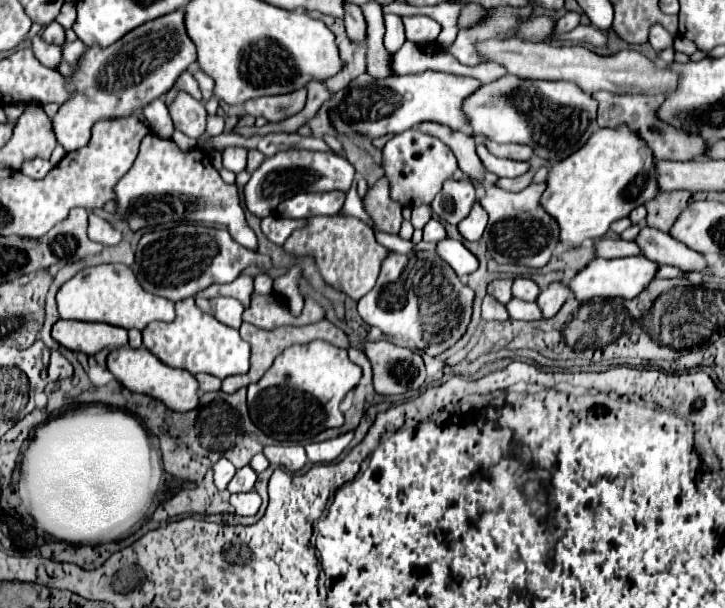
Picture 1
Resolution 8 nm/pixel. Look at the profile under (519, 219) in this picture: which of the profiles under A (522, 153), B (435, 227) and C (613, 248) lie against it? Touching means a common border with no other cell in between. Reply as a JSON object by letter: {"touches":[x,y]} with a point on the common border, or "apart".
{"A":"apart","B":"apart","C":"apart"}

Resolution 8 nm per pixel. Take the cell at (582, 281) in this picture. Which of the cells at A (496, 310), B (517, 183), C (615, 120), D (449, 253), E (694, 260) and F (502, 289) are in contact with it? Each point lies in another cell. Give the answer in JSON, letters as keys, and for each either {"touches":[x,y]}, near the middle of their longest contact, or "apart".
{"A":"apart","B":"apart","C":"apart","D":"apart","E":{"touches":[650,259]},"F":"apart"}

